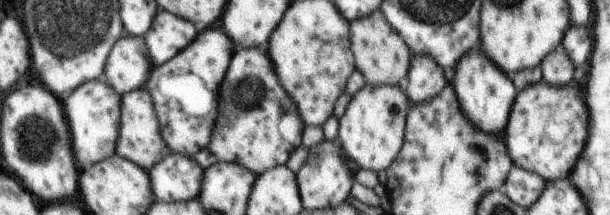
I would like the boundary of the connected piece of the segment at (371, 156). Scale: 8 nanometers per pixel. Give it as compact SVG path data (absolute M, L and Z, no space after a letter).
M366 83L351 98L339 120L338 137L345 157L363 169L386 170L403 145L410 104L404 85L372 86Z

